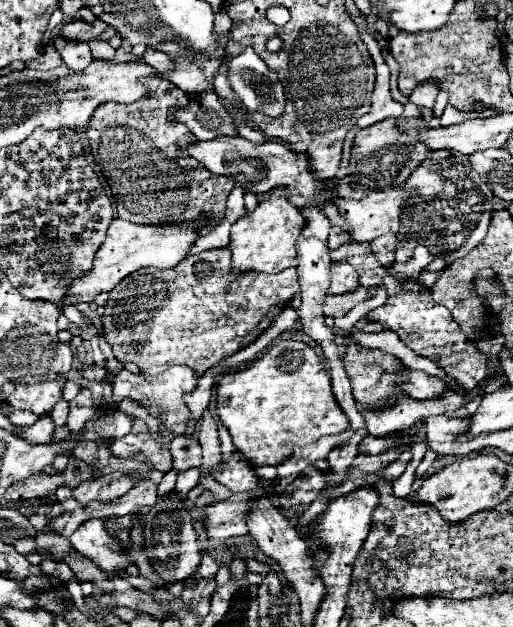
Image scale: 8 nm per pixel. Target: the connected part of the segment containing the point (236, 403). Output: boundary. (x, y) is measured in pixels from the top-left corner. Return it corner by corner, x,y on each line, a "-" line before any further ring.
281,341
251,367
219,377
217,413
229,429
235,449
253,465
279,465
289,459
291,449
349,429
349,419
335,401
325,361
303,341

